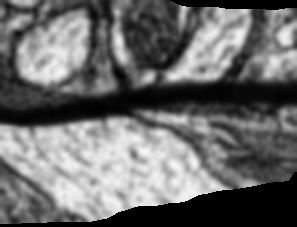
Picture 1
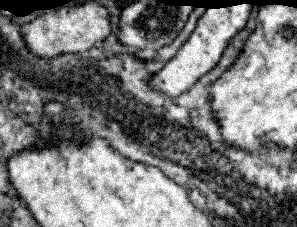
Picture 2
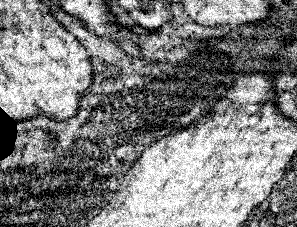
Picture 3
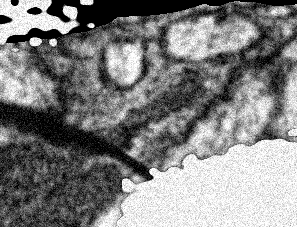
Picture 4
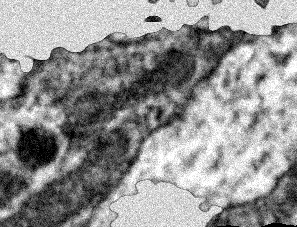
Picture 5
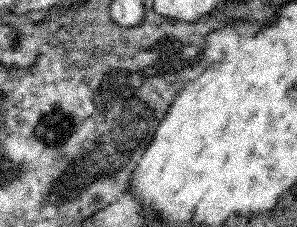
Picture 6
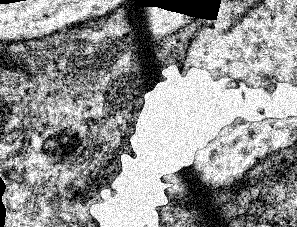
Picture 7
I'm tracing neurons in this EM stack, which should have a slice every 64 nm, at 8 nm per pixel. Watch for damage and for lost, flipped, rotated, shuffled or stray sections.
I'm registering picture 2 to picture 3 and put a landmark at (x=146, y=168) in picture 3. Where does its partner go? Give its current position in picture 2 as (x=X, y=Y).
(x=158, y=180)

